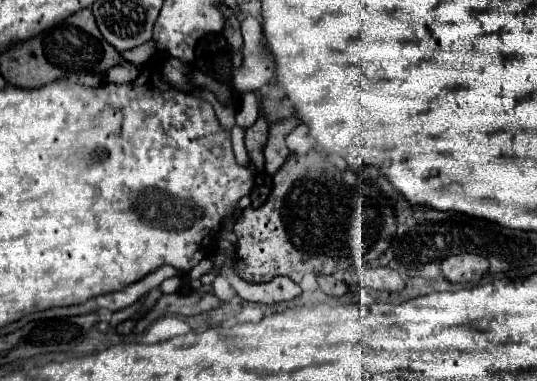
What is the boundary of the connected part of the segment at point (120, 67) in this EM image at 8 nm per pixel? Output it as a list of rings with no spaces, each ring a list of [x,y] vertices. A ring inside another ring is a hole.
[[[122,62],[122,64],[116,64],[108,70],[106,80],[114,82],[114,84],[126,84],[126,82],[136,80],[136,76],[138,76],[138,68],[130,62]]]

